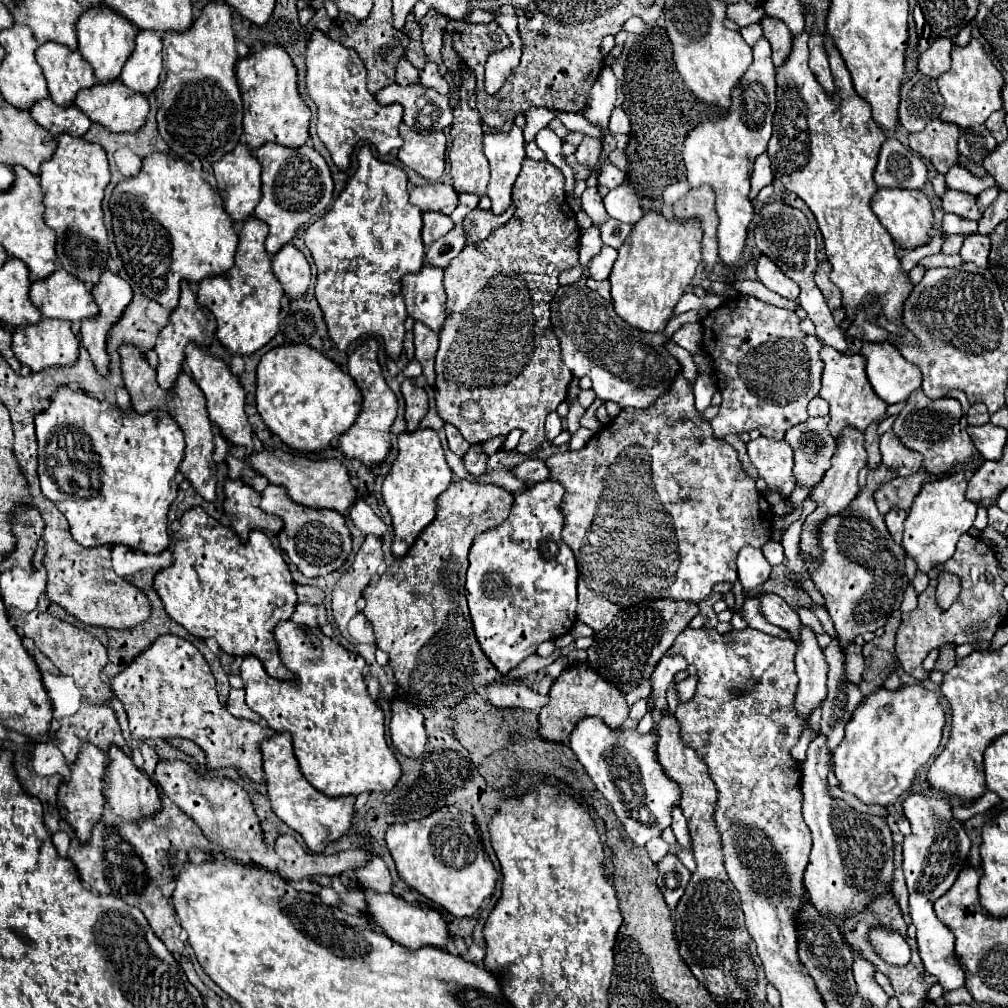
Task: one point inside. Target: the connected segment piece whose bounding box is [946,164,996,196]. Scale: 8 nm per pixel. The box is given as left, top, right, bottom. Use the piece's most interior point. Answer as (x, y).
(958, 178)

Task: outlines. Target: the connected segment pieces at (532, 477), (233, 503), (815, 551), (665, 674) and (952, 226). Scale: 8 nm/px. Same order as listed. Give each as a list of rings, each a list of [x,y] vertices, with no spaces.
[[[534,458],[534,460],[524,460],[522,464],[514,466],[512,470],[514,470],[514,474],[516,474],[518,478],[528,480],[528,482],[544,482],[544,480],[550,478],[550,472],[548,472],[546,462],[544,462],[544,460],[538,460],[538,458]]]
[[[228,480],[224,486],[226,502],[224,512],[232,520],[232,530],[240,536],[240,540],[246,544],[248,534],[252,530],[268,530],[272,534],[278,534],[284,528],[284,522],[276,516],[268,516],[260,510],[260,494],[246,486],[242,480]]]
[[[844,428],[840,432],[840,436],[836,438],[836,452],[832,456],[832,466],[826,470],[822,482],[816,486],[816,490],[812,490],[810,498],[814,498],[818,502],[818,508],[804,520],[804,530],[802,530],[802,542],[800,542],[800,556],[802,558],[820,558],[820,548],[814,534],[818,534],[818,526],[820,522],[828,516],[828,514],[838,514],[840,510],[844,510],[844,506],[848,506],[848,502],[852,498],[856,498],[860,486],[858,486],[858,472],[866,466],[866,448],[864,448],[864,432],[856,430],[856,428]]]
[[[664,656],[656,670],[652,672],[652,694],[656,696],[656,706],[654,706],[654,730],[652,734],[656,734],[656,726],[658,726],[658,720],[660,720],[660,714],[668,708],[668,702],[666,702],[666,688],[668,684],[674,680],[674,674],[680,672],[680,670],[686,670],[688,662],[684,662],[684,658],[678,656]]]
[[[946,214],[944,216],[944,222],[942,222],[942,228],[946,234],[962,234],[962,236],[970,236],[978,230],[978,224],[972,222],[972,220],[966,220],[966,218],[960,218],[956,214]]]

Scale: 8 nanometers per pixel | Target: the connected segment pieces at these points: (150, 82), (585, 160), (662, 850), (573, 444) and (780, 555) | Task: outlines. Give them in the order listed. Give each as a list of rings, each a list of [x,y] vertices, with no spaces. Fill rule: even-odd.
[[[140,30],[136,36],[136,48],[122,70],[122,82],[138,94],[150,94],[162,74],[162,36],[152,30]]]
[[[584,136],[584,140],[580,142],[580,146],[578,146],[578,150],[576,150],[576,158],[578,158],[580,164],[594,166],[594,164],[598,162],[600,150],[602,150],[602,138]]]
[[[652,838],[648,844],[646,844],[646,850],[648,850],[648,856],[654,864],[658,864],[668,852],[670,852],[670,844],[666,844],[662,838]]]
[[[581,428],[579,429],[571,438],[571,441],[569,442],[569,448],[571,450],[579,450],[590,440],[589,437],[592,437],[594,434],[586,429],[586,428]]]
[[[768,540],[768,542],[762,546],[762,552],[764,552],[766,560],[768,560],[772,566],[784,562],[784,548],[782,548],[782,544],[778,544],[776,540]]]

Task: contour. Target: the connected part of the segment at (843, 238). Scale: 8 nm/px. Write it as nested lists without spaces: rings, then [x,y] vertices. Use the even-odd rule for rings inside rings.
[[[812,14],[806,16],[804,24],[806,24],[804,32],[792,38],[792,50],[790,50],[784,66],[776,68],[778,106],[774,112],[774,130],[772,130],[770,142],[766,146],[766,152],[770,156],[770,166],[772,166],[774,176],[780,178],[782,184],[790,192],[798,194],[806,202],[806,206],[812,210],[812,214],[816,216],[816,222],[818,222],[820,232],[824,236],[826,258],[832,264],[830,280],[842,292],[846,314],[848,316],[854,314],[854,322],[846,334],[852,338],[858,338],[862,342],[892,340],[892,334],[888,334],[886,330],[880,330],[876,326],[874,318],[870,322],[866,322],[864,308],[856,308],[864,296],[868,296],[868,294],[878,296],[874,302],[882,302],[880,314],[886,316],[890,322],[900,324],[900,306],[904,306],[904,298],[912,290],[912,284],[908,282],[908,274],[902,272],[902,268],[900,268],[900,260],[896,256],[896,246],[894,246],[890,234],[878,222],[878,218],[874,216],[874,212],[870,208],[870,200],[878,188],[872,180],[872,170],[876,166],[876,154],[878,154],[880,146],[884,144],[886,136],[880,130],[880,126],[872,120],[868,102],[860,100],[860,96],[852,90],[852,80],[848,76],[844,60],[840,58],[840,52],[836,50],[828,32],[824,34],[824,48],[826,48],[830,70],[834,76],[834,86],[836,86],[834,94],[828,96],[826,90],[818,84],[816,76],[808,68],[808,44],[806,42],[808,42],[808,32],[810,32],[810,24],[812,24]]]

